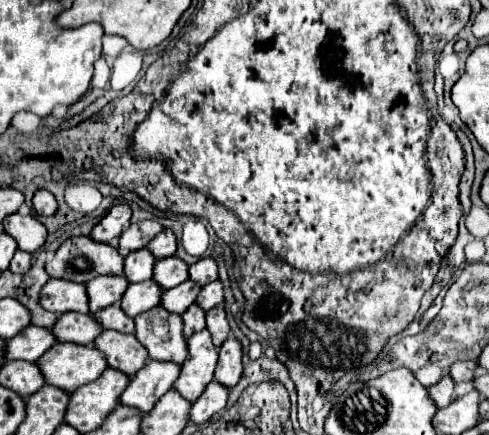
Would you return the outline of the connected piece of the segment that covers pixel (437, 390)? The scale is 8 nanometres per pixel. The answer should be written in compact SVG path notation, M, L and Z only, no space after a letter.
M444 376L438 384L428 388L432 400L436 402L438 408L444 408L448 404L452 404L456 400L456 392L454 392L454 380L450 376Z

